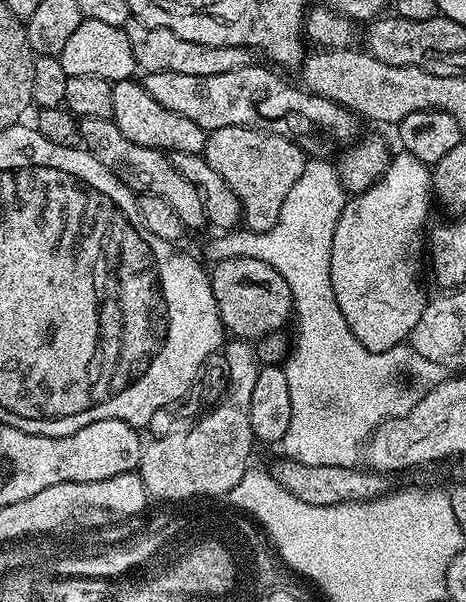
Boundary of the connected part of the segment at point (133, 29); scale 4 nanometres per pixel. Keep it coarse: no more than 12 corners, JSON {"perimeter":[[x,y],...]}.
{"perimeter":[[136,19],[123,28],[145,73],[223,75],[255,61]]}

